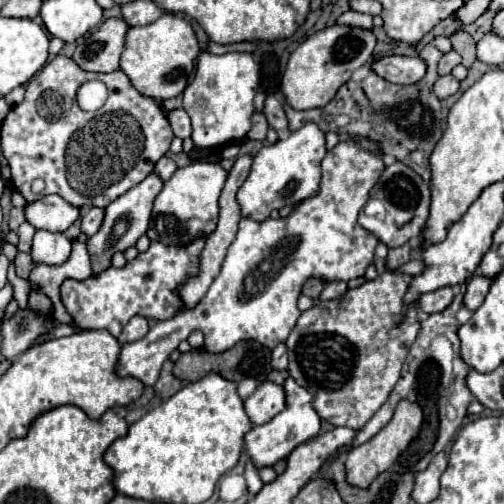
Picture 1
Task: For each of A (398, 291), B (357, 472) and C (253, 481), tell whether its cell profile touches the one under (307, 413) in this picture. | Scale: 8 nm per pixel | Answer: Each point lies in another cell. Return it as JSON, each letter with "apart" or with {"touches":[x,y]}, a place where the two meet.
{"A":{"touches":[309,391]},"B":"apart","C":{"touches":[253,463]}}

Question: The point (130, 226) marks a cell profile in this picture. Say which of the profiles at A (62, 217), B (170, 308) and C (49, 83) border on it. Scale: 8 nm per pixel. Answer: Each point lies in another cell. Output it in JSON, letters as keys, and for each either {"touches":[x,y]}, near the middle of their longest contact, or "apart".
{"A":"apart","B":{"touches":[101,271]},"C":{"touches":[129,188]}}

